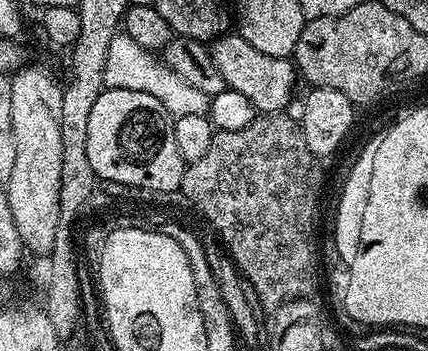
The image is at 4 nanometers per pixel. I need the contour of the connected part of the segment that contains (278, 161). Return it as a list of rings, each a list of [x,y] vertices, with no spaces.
[[[259,115],[241,131],[216,131],[204,157],[184,168],[181,186],[181,193],[208,221],[227,253],[249,253],[249,267],[265,273],[265,283],[273,285],[273,299],[281,299],[282,305],[295,298],[310,298],[319,285],[319,196],[323,193],[320,158],[309,151],[300,122],[287,116]]]

